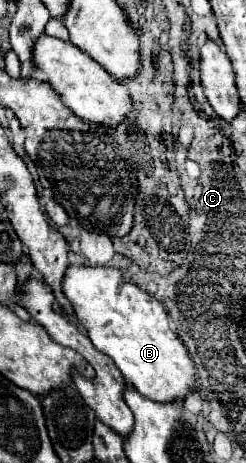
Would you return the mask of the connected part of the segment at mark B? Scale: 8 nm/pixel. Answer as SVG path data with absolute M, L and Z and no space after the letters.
M70 264L62 292L70 300L76 322L86 330L94 348L110 356L122 376L146 398L156 402L178 402L198 384L196 368L184 344L168 326L164 306L132 282L124 282L124 272L108 266Z

